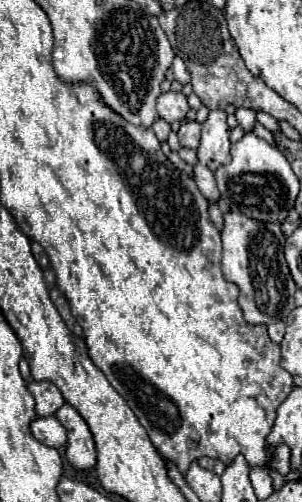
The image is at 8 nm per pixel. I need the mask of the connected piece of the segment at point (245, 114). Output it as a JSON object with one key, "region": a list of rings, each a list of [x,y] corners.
{"region":[[[238,107],[236,109],[236,119],[240,123],[240,127],[250,133],[254,129],[254,123],[256,123],[256,113],[252,109],[246,109],[246,107]]]}

